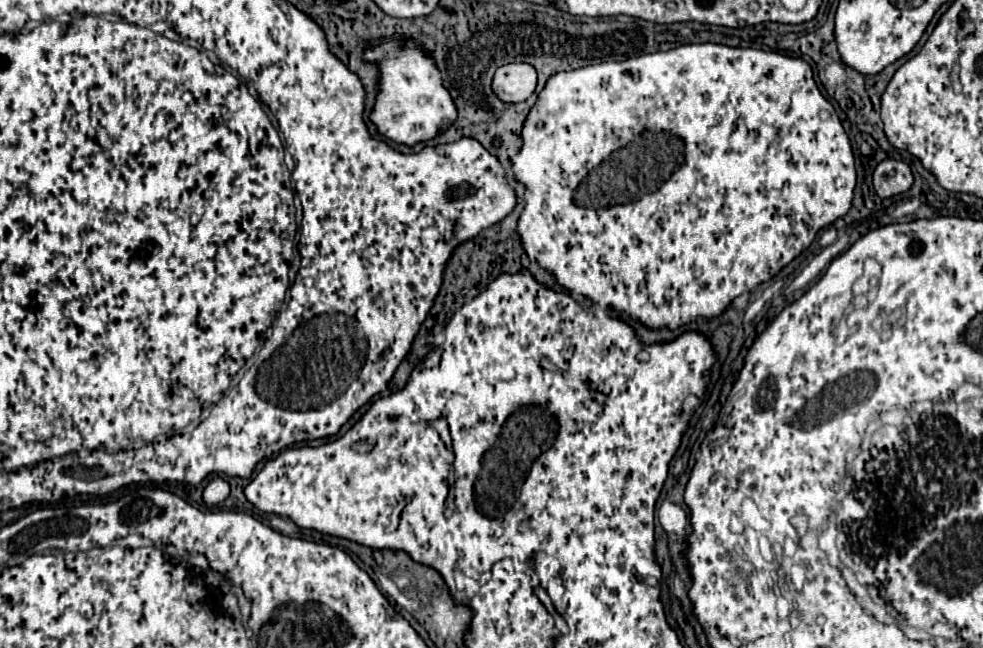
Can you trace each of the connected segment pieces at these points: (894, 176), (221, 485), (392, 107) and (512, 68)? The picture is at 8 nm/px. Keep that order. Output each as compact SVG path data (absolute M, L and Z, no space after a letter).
M897 159L881 161L873 171L873 187L879 197L905 193L913 185L913 175L907 163Z
M215 477L207 483L207 487L203 489L203 501L207 505L217 505L223 503L229 497L229 483L221 477Z
M395 33L373 43L365 43L361 59L379 67L377 97L369 119L381 135L393 143L413 147L441 135L445 129L455 125L457 105L443 85L441 71L437 69L433 53L427 51L415 37Z
M511 63L495 71L493 91L505 103L521 103L537 89L537 71L529 63Z

